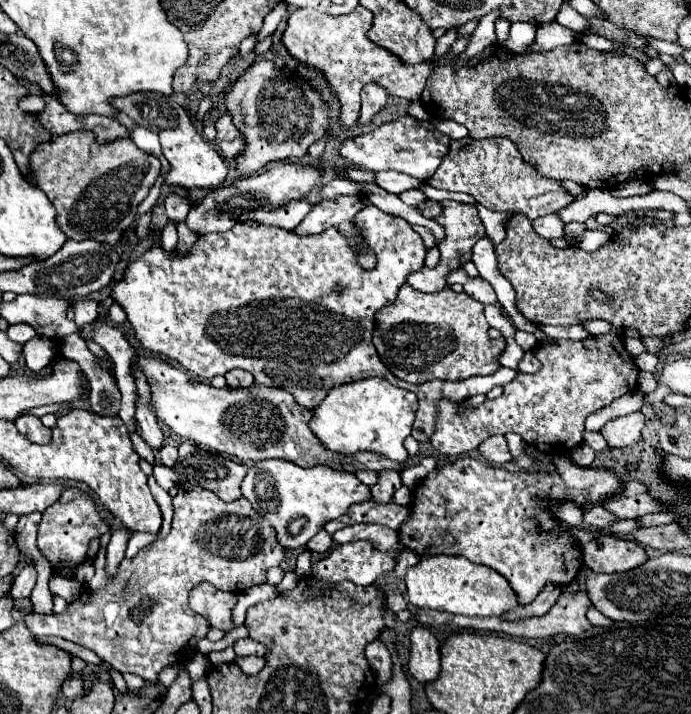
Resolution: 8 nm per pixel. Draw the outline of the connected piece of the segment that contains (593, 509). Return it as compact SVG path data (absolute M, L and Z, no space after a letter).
M586 504L584 506L584 524L586 526L608 526L614 522L614 516L604 508L604 506L596 506L596 504Z

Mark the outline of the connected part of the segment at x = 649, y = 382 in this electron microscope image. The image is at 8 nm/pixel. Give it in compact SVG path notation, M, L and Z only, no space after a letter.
M640 371L637 379L638 388L644 394L648 394L657 388L658 382L650 372Z

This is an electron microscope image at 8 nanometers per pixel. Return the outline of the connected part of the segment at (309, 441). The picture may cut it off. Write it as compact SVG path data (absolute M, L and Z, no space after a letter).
M138 356L136 368L144 372L150 392L152 406L156 418L166 424L180 438L190 440L200 450L216 450L244 464L252 464L268 458L282 458L294 462L298 466L330 466L334 470L402 470L402 464L392 462L380 454L358 452L356 456L332 454L326 450L318 438L308 428L308 420L312 412L308 408L300 408L294 396L282 388L268 386L250 386L250 388L214 388L210 384L194 380L186 370L172 366L168 360L158 356Z

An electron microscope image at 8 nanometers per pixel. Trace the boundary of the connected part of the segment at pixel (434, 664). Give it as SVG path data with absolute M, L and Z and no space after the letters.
M414 626L410 632L410 662L408 672L420 682L430 682L440 672L438 640L426 626Z

